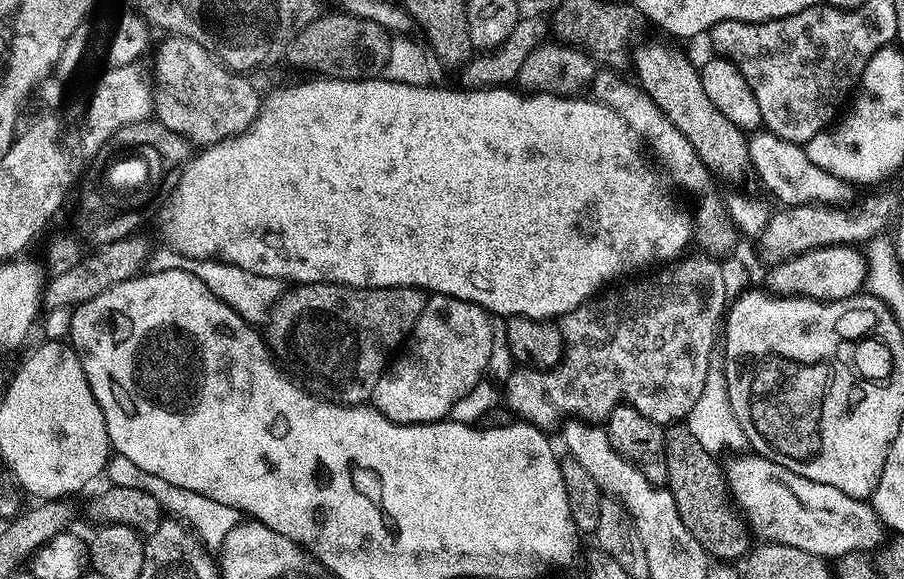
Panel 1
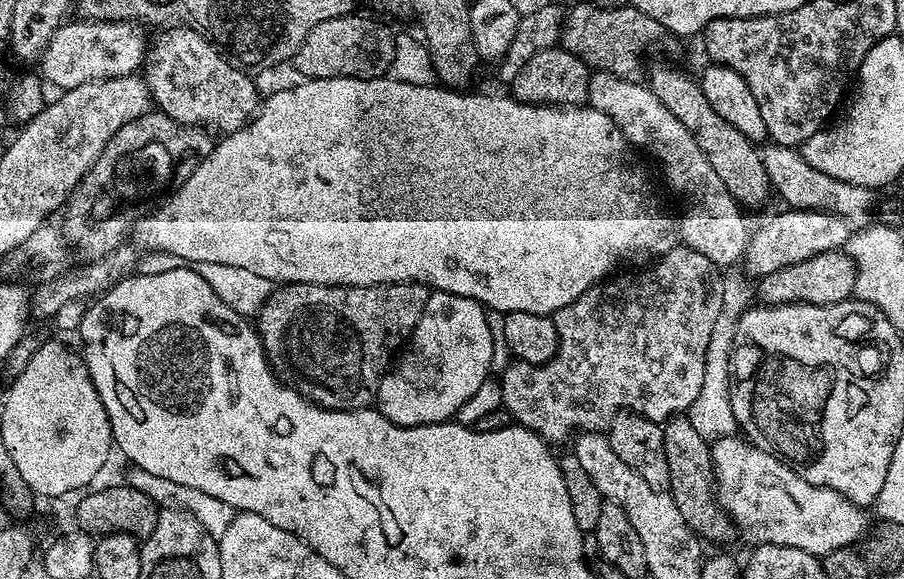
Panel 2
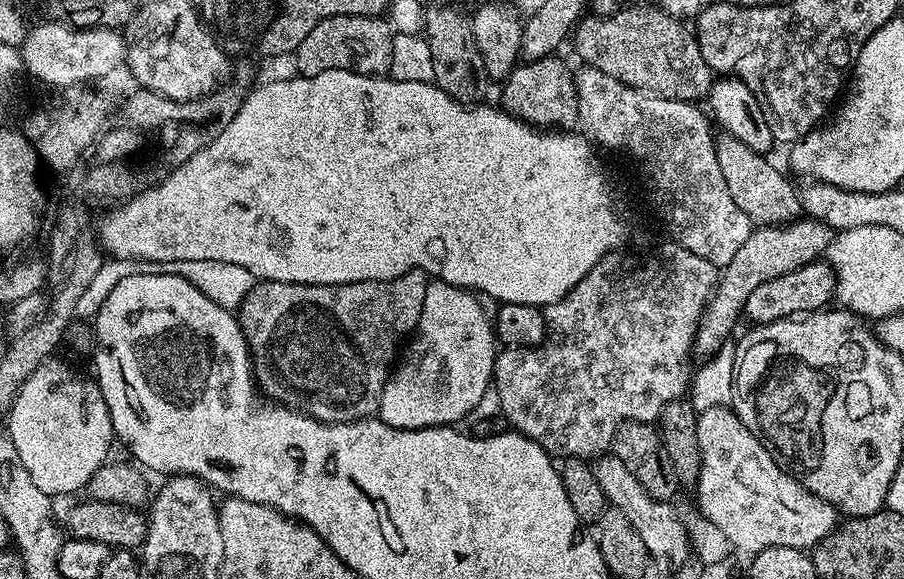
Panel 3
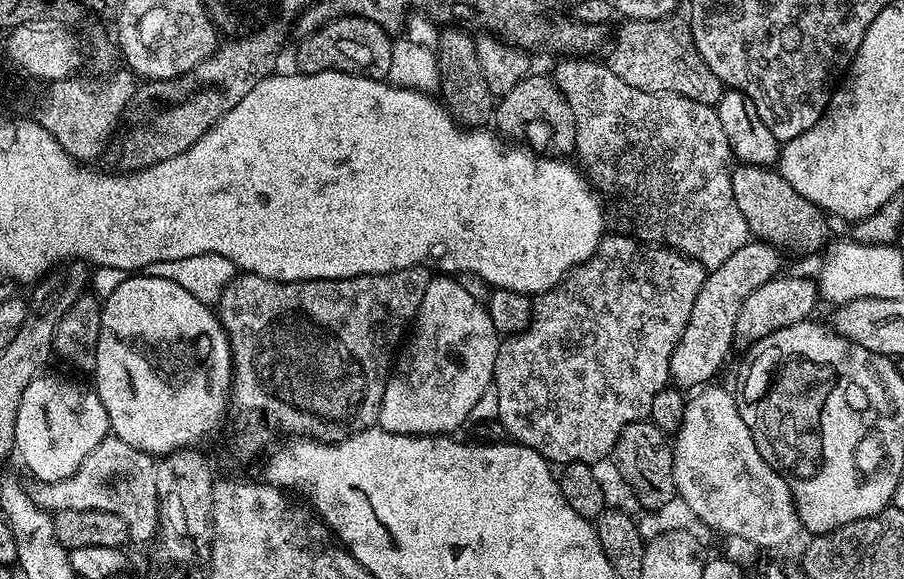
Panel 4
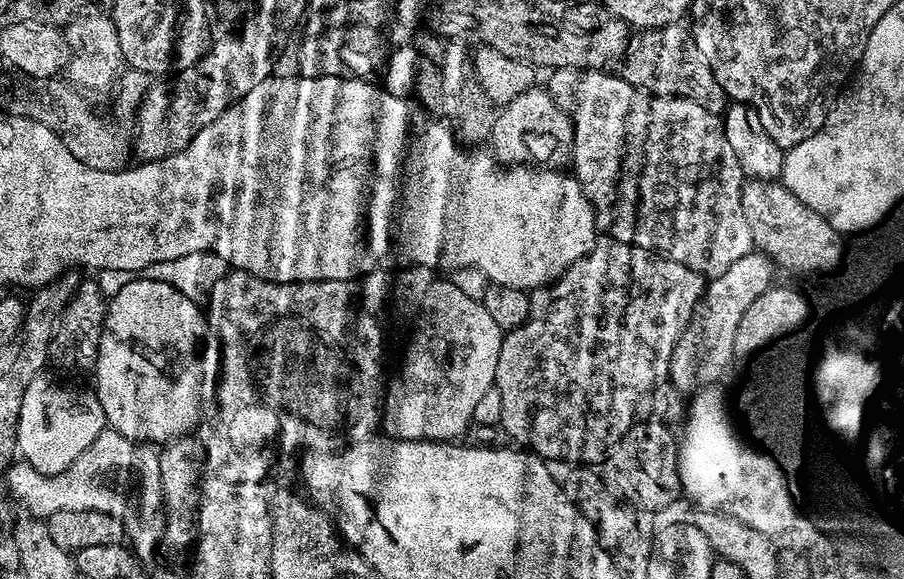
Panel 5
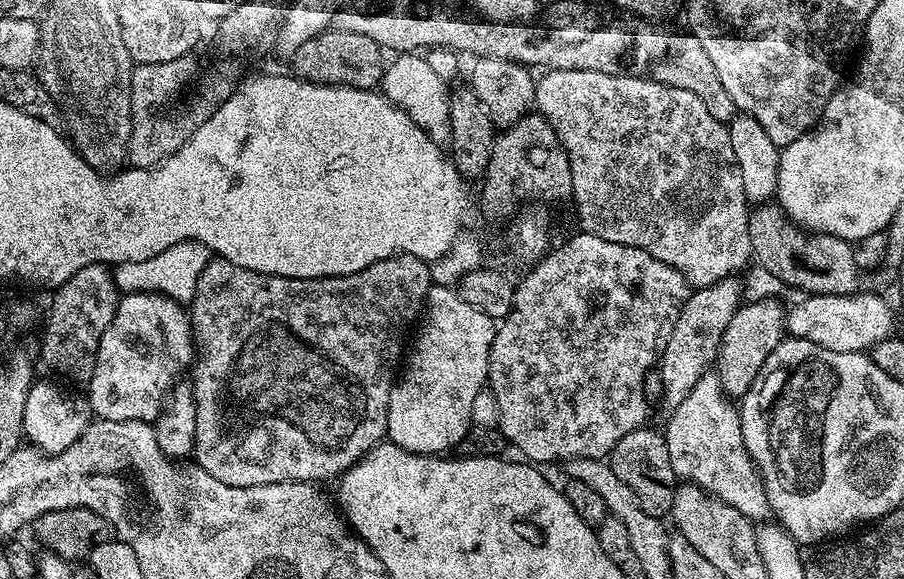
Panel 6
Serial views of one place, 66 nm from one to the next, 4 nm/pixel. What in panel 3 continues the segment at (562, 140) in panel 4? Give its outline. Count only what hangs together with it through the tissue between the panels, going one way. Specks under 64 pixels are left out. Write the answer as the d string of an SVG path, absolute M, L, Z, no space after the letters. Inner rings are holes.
M553 54L517 64L502 82L504 89L500 92L499 103L503 111L541 130L575 129L580 118L576 78L573 69L568 69L558 57Z

